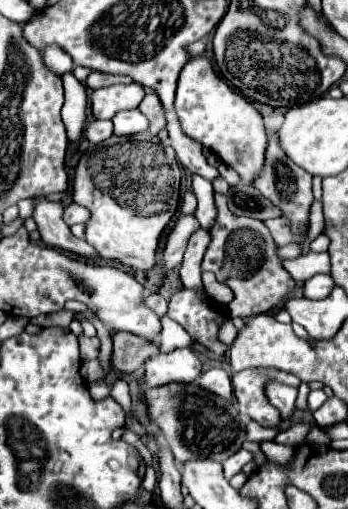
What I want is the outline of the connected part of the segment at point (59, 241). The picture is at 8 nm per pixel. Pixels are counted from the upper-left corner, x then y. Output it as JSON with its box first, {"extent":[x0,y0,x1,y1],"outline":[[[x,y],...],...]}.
{"extent":[34,200,98,258],"outline":[[[40,200],[36,210],[34,210],[34,220],[38,224],[38,232],[42,236],[42,242],[52,248],[60,248],[84,258],[96,258],[98,252],[86,242],[76,236],[72,236],[70,228],[62,220],[62,210],[64,206],[60,202],[48,202]]]}

